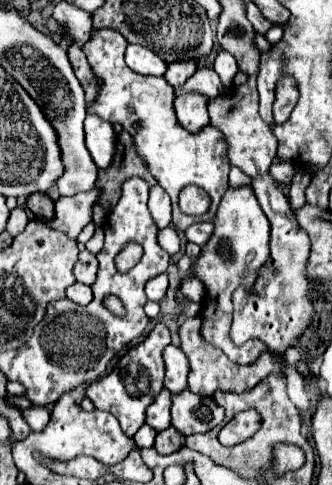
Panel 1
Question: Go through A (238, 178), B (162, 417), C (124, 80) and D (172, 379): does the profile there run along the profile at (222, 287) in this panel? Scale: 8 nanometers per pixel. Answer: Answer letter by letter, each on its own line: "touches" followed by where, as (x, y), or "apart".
A: touches (240, 185)
B: apart
C: touches (219, 204)
D: apart

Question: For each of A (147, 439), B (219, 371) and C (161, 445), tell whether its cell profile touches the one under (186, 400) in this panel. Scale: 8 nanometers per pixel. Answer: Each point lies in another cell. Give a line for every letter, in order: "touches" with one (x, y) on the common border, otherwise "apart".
A: apart
B: touches (198, 393)
C: touches (178, 430)

